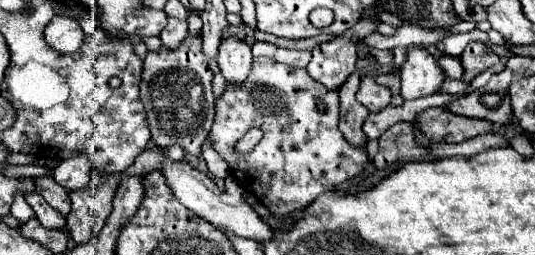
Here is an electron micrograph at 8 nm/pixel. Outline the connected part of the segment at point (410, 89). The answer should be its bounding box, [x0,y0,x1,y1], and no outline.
[399,45,445,99]

